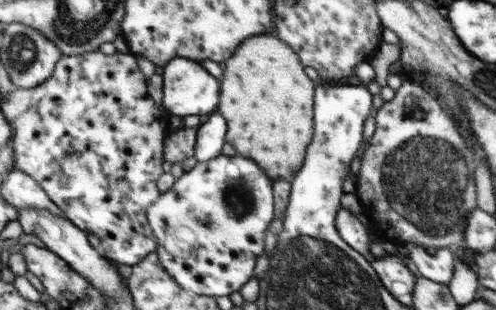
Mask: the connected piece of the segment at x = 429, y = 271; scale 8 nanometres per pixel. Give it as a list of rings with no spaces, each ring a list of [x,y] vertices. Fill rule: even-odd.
[[[413,246],[408,256],[420,276],[448,285],[453,276],[454,258],[447,247],[442,249]]]

